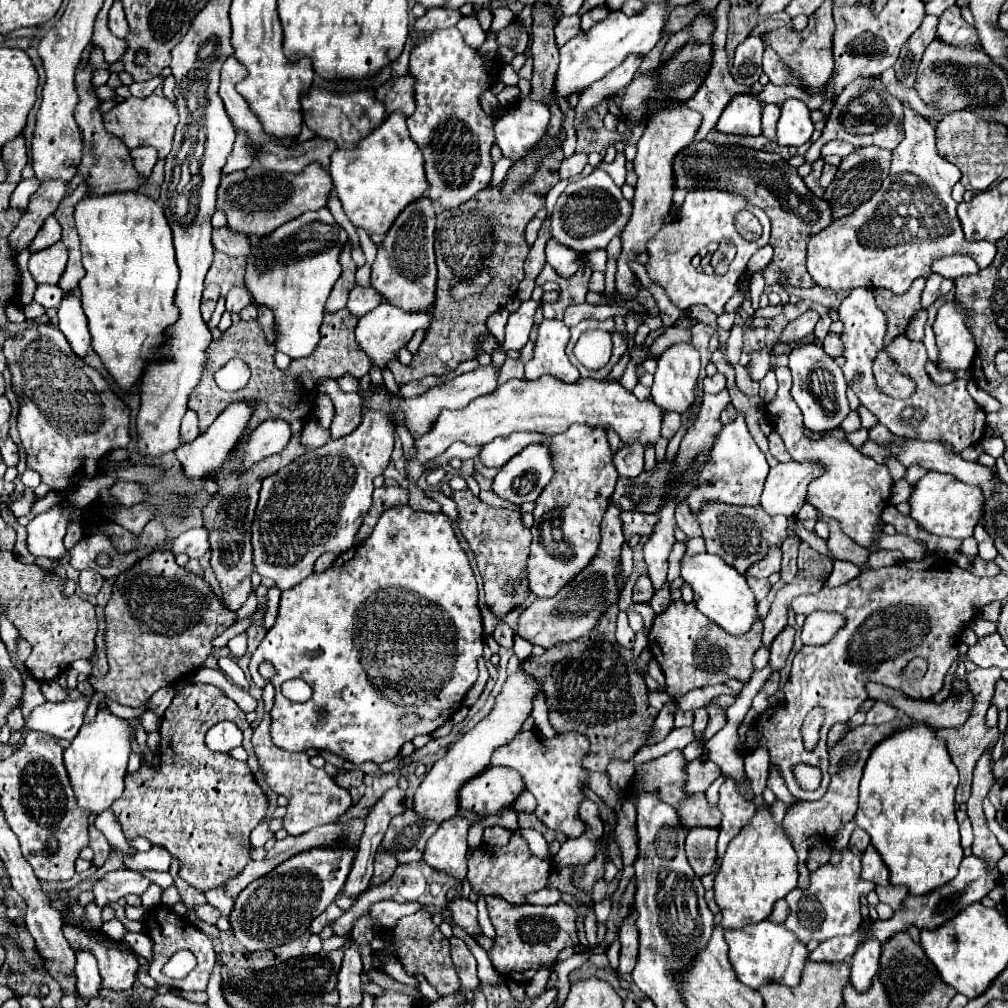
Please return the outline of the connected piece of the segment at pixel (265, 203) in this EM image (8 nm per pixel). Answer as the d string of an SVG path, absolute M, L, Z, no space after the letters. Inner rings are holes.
M317 164L307 166L301 174L279 174L261 168L249 166L247 170L225 174L217 190L217 210L225 212L227 224L233 232L245 232L251 236L267 236L281 224L301 216L307 210L321 210L327 204L331 186L329 172L321 170Z

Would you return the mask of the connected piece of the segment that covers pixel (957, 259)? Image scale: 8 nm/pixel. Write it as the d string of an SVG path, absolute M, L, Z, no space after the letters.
M953 256L953 258L939 258L933 264L933 272L941 274L943 278L955 280L961 274L977 274L979 272L979 266L969 256Z

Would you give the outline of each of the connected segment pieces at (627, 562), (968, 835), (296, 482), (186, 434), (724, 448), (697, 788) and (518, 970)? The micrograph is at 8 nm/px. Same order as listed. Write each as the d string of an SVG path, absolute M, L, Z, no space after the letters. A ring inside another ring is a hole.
M625 541L622 546L621 566L622 566L621 574L624 580L628 580L633 569L633 552L628 545L628 541Z
M962 810L956 811L956 818L959 823L961 846L963 846L963 848L969 848L969 846L971 846L971 842L973 842L973 832L971 832L971 822L969 822L967 813Z
M371 384L371 396L365 398L367 410L363 410L361 424L339 440L329 440L325 446L309 450L307 454L293 460L289 466L267 476L259 492L259 504L251 526L253 544L253 566L261 578L275 580L279 590L289 590L313 572L313 562L325 554L341 554L355 542L355 534L371 506L373 478L383 474L393 452L395 422L391 418L391 394L385 384Z
M187 410L187 414L183 416L183 422L181 422L181 438L183 438L183 442L193 442L195 436L199 436L197 414L193 410Z
M737 410L737 418L725 424L717 434L709 460L691 478L687 504L693 514L699 514L701 506L707 502L723 502L729 506L757 506L767 474L769 474L769 464L765 460L765 454L759 450L753 436L749 434L745 424L745 414Z
M701 756L685 766L685 788L689 792L707 792L711 782L721 774L721 770L707 758Z
M489 896L487 910L495 928L495 940L491 950L487 950L487 956L493 960L493 966L499 974L515 982L529 982L541 966L553 964L563 948L579 944L575 926L577 912L565 902L551 906L531 906L511 904L501 896Z

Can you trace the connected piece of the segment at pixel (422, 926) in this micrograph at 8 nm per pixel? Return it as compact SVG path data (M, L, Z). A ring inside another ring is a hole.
M417 912L411 916L403 916L397 926L391 930L391 944L395 948L397 960L403 964L407 974L423 974L427 982L437 990L439 996L455 994L459 990L459 976L453 966L451 954L449 954L449 940L441 934L439 926L431 920L431 914Z

